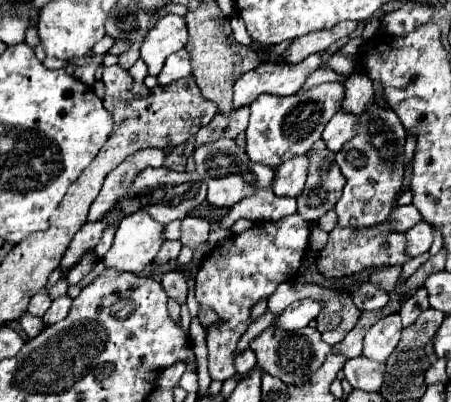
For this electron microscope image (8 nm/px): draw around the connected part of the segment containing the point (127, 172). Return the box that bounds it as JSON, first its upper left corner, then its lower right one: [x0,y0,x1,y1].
[88,148,166,222]

